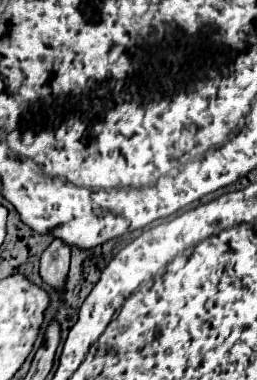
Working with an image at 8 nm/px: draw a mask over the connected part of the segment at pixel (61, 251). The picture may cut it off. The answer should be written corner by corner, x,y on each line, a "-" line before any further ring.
54,239
40,259
40,277
56,291
66,291
66,277
70,265
70,247

